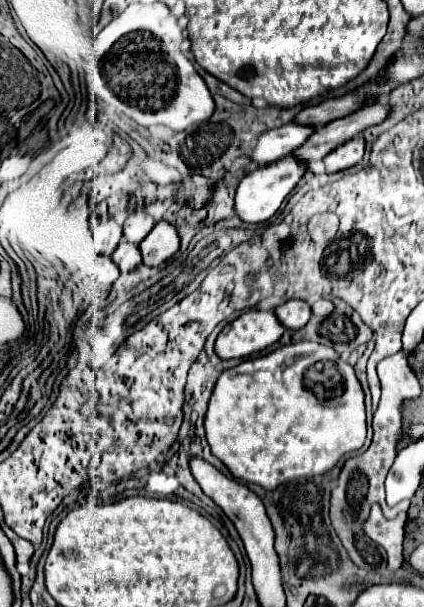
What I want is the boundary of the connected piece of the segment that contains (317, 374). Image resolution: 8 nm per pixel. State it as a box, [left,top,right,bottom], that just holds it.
[204,341,364,489]

